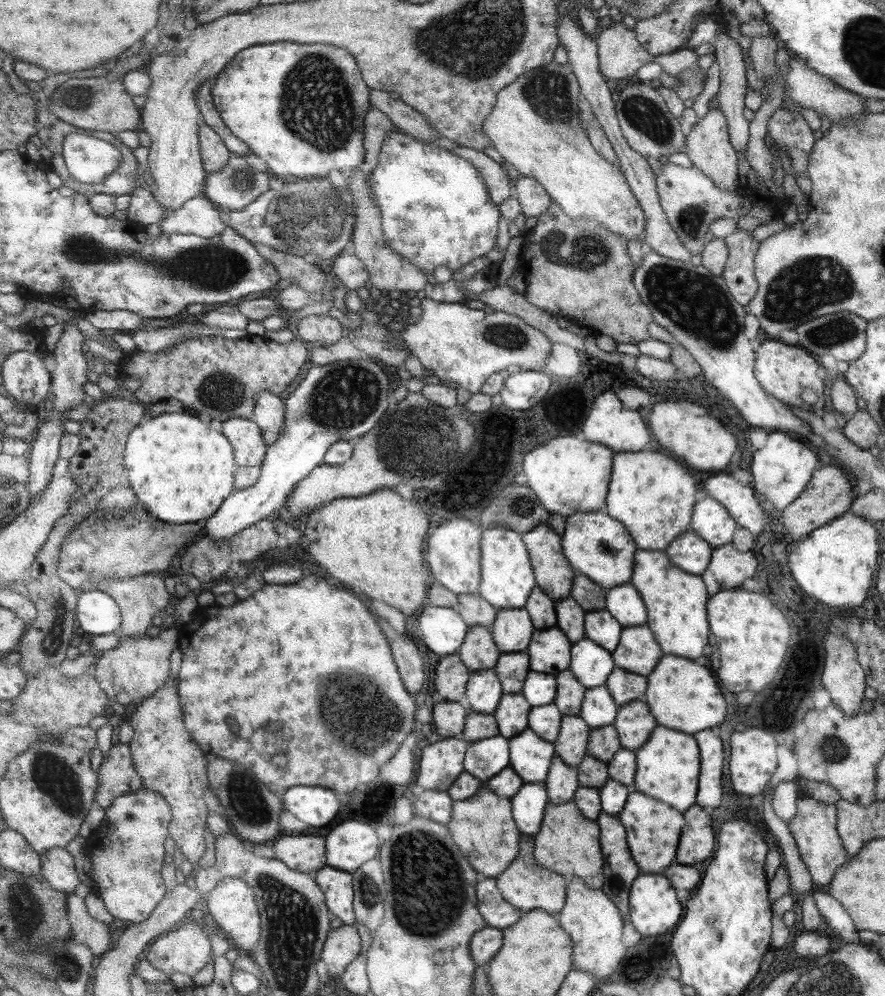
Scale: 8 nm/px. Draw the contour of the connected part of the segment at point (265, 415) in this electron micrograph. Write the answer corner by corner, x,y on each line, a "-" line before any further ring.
266,390
257,399
255,416
252,419
260,425
268,446
275,444
284,433
286,423
286,401
276,393

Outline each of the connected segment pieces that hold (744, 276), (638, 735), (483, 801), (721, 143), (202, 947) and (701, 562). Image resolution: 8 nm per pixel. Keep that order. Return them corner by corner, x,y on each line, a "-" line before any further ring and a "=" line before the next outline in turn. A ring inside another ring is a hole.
736,228
722,238
728,247
728,258
720,277
737,304
745,306
752,301
758,287
753,260
759,242
753,239
750,233
=
642,699
619,706
612,725
620,739
620,748
635,751
647,743
655,728
655,720
=
486,786
467,800
454,801
448,827
459,848
469,857
470,863
483,874
481,878
499,878
520,855
522,832
514,819
512,799
499,796
=
711,100
706,114
703,118
697,119
690,134
685,136
683,151
687,160
691,162
691,167
709,177
716,187
726,191
741,191
737,180
737,154
728,136
727,117
717,104
717,100
=
203,921
183,922
169,933
157,937
145,956
165,974
181,972
195,978
211,962
211,940
203,931
=
690,531
673,540
663,551
671,558
676,568
700,576
711,562
712,549
713,547
707,541

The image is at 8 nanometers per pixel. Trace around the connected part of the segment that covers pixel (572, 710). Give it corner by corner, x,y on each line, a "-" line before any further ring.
569,668
556,675
556,698
552,702
566,715
579,715
581,703
584,700
585,685
573,676

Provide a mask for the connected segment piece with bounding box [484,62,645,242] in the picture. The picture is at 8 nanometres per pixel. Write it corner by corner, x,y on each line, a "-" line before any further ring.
545,64
526,72
509,87
503,88
491,115
484,120
484,131
492,140
492,147
503,158
503,164
513,166
522,176
537,179
553,202
573,219
595,219
603,228
624,236
626,240
644,237
645,216
639,202
631,193
624,175
612,162
597,154
581,127
577,97
580,94
576,75
568,66

